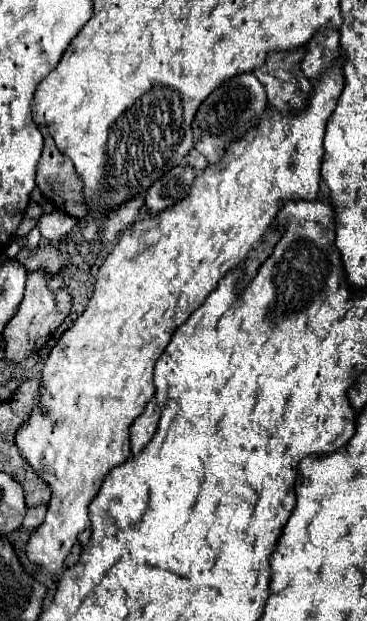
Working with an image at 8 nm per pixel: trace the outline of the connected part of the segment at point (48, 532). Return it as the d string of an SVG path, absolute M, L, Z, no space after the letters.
M339 55L321 77L313 79L313 91L305 109L283 113L267 107L249 133L229 145L221 161L207 165L207 169L195 177L185 199L161 213L129 225L101 265L95 281L95 293L85 313L77 317L77 321L51 347L41 379L41 409L33 411L33 417L17 433L17 445L23 457L29 459L29 465L53 489L47 517L27 543L29 561L41 567L41 573L37 575L41 583L45 583L45 575L55 575L65 567L65 557L75 545L77 535L89 527L87 507L91 499L99 493L107 473L131 457L129 427L155 395L153 367L169 345L173 331L183 325L189 315L203 305L205 297L217 287L217 283L231 269L243 265L245 259L247 277L251 279L257 273L257 267L265 261L265 257L269 257L281 239L275 219L283 203L289 199L317 201L325 135L323 129L343 91L343 63L345 57Z

